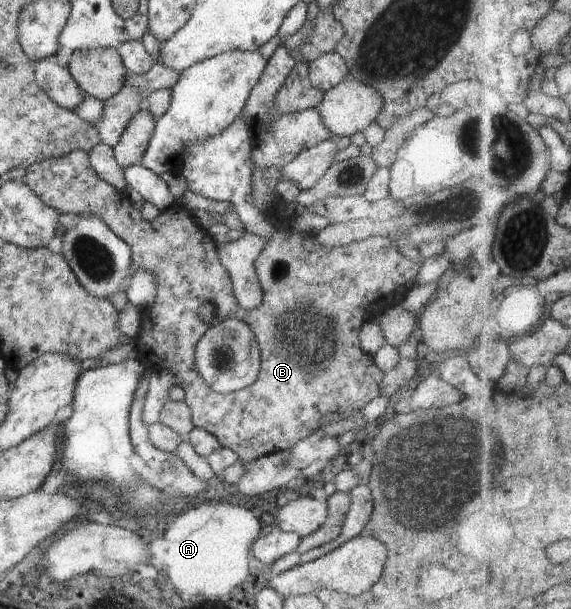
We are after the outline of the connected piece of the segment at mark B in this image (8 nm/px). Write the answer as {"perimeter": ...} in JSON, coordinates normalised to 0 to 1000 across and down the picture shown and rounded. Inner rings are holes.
{"perimeter":[[[140,246],[53,271],[42,291],[30,294],[54,310],[77,337],[89,337],[105,351],[172,353],[228,406],[235,443],[252,442],[270,452],[273,491],[266,504],[249,512],[247,545],[238,557],[242,591],[273,612],[282,606],[298,606],[324,645],[322,660],[333,667],[338,698],[375,714],[385,732],[413,744],[427,764],[455,750],[511,737],[550,709],[564,708],[574,718],[594,718],[602,711],[630,708],[641,698],[634,688],[634,670],[657,652],[669,652],[665,632],[673,612],[655,596],[653,585],[629,567],[629,544],[665,512],[706,494],[708,484],[730,466],[732,443],[732,435],[708,422],[683,391],[673,388],[646,389],[627,399],[578,409],[553,402],[546,388],[515,383],[506,373],[511,361],[501,361],[480,343],[483,328],[476,317],[494,296],[492,276],[471,274],[464,279],[452,271],[443,274],[445,337],[482,374],[480,389],[464,392],[462,412],[447,429],[447,448],[461,489],[459,498],[440,509],[417,501],[406,478],[406,460],[385,432],[378,399],[366,391],[359,376],[338,374],[331,345],[320,337],[305,333],[266,363],[249,360],[247,345],[235,342],[222,317],[186,300],[158,271],[154,250]],[[361,498],[378,507],[378,517],[368,530],[357,530],[347,517],[350,504]],[[399,522],[419,524],[441,540],[455,575],[457,596],[452,619],[441,632],[420,642],[385,647],[364,635],[347,616],[343,568],[368,537]],[[574,678],[599,678],[599,688],[581,691],[578,698],[562,696],[564,685]]]}

